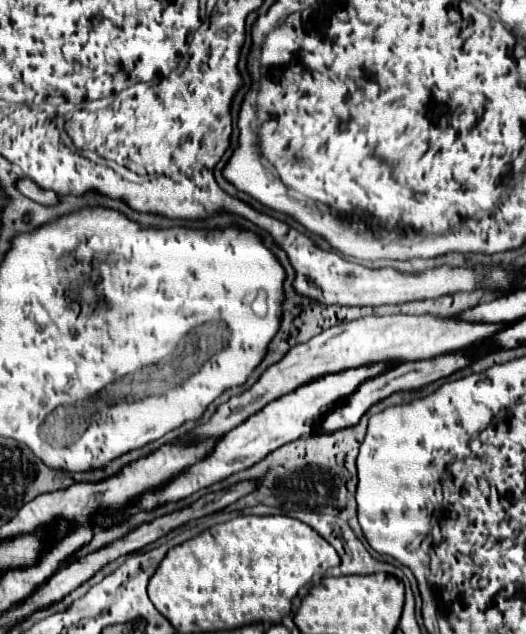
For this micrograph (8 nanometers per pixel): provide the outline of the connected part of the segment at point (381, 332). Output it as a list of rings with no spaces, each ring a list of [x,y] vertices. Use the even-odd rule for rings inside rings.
[[[386,315],[386,317],[360,317],[356,321],[336,325],[332,329],[322,331],[306,343],[292,347],[278,363],[270,365],[262,377],[242,395],[230,397],[222,403],[208,423],[194,427],[188,437],[216,437],[220,439],[230,429],[244,423],[250,415],[258,413],[262,407],[272,403],[274,399],[318,379],[324,375],[340,373],[354,367],[366,367],[374,363],[408,363],[408,361],[424,361],[438,357],[442,353],[452,353],[462,349],[464,345],[472,345],[472,341],[482,341],[496,333],[496,329],[504,329],[506,325],[468,325],[466,321],[456,321],[454,317],[432,317],[432,315]]]

